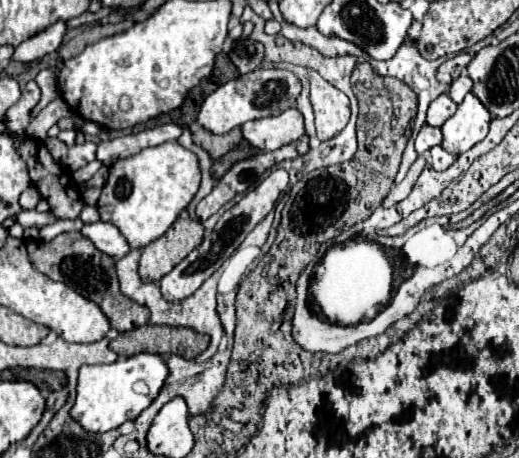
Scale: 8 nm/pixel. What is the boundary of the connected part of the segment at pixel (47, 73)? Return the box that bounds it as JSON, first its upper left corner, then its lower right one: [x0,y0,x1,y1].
[33,69,59,115]

